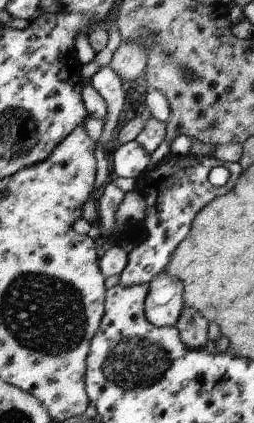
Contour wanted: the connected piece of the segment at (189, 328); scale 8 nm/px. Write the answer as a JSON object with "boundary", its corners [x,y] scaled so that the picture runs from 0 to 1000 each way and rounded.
{"boundary":[[[724,723],[693,773],[701,775],[709,801],[740,825],[787,827],[807,820],[819,787],[823,759],[787,740]]]}

